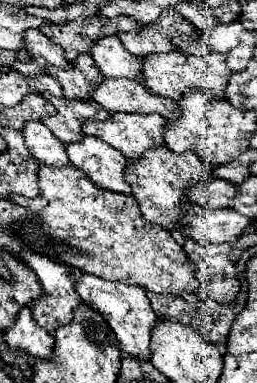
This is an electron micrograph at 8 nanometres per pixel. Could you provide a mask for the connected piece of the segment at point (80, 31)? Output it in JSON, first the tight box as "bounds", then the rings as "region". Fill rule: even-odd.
{"bounds":[39,17,101,61],"region":[[[79,17],[71,23],[45,23],[39,31],[65,49],[67,61],[75,61],[79,53],[87,53],[91,45],[101,37],[97,17]]]}

